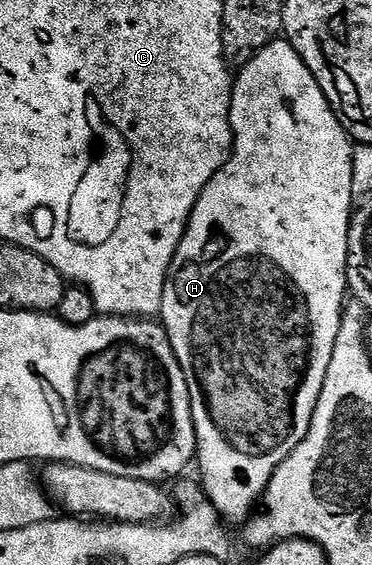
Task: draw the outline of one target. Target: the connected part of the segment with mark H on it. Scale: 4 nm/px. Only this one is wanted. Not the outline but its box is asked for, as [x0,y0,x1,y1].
[160,37,356,524]

